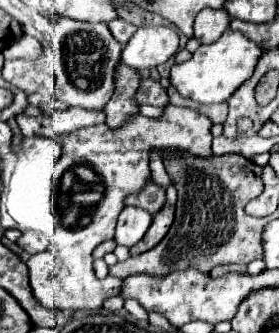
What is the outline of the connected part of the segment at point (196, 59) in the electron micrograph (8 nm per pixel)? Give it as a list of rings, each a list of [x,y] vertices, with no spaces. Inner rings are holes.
[[[227,30],[217,42],[199,46],[187,62],[173,64],[169,78],[181,96],[199,104],[219,104],[225,102],[247,78],[251,78],[259,56],[261,48],[255,42],[243,38],[241,32]]]

